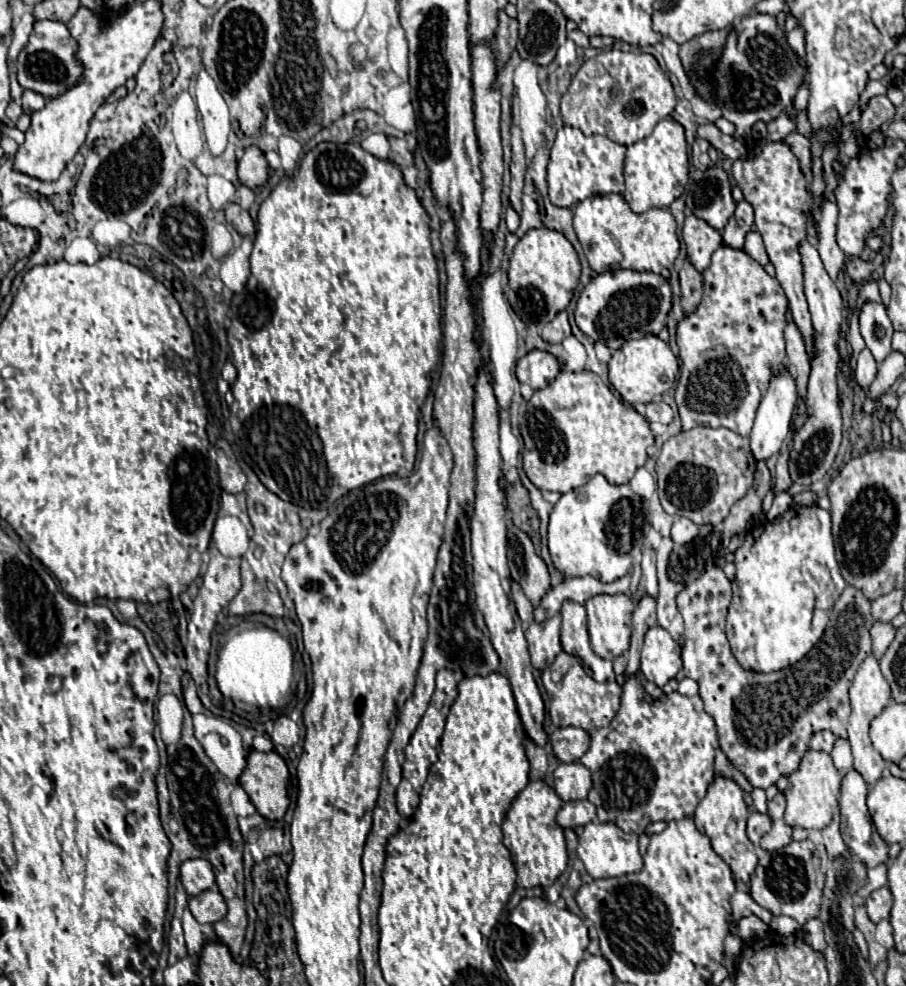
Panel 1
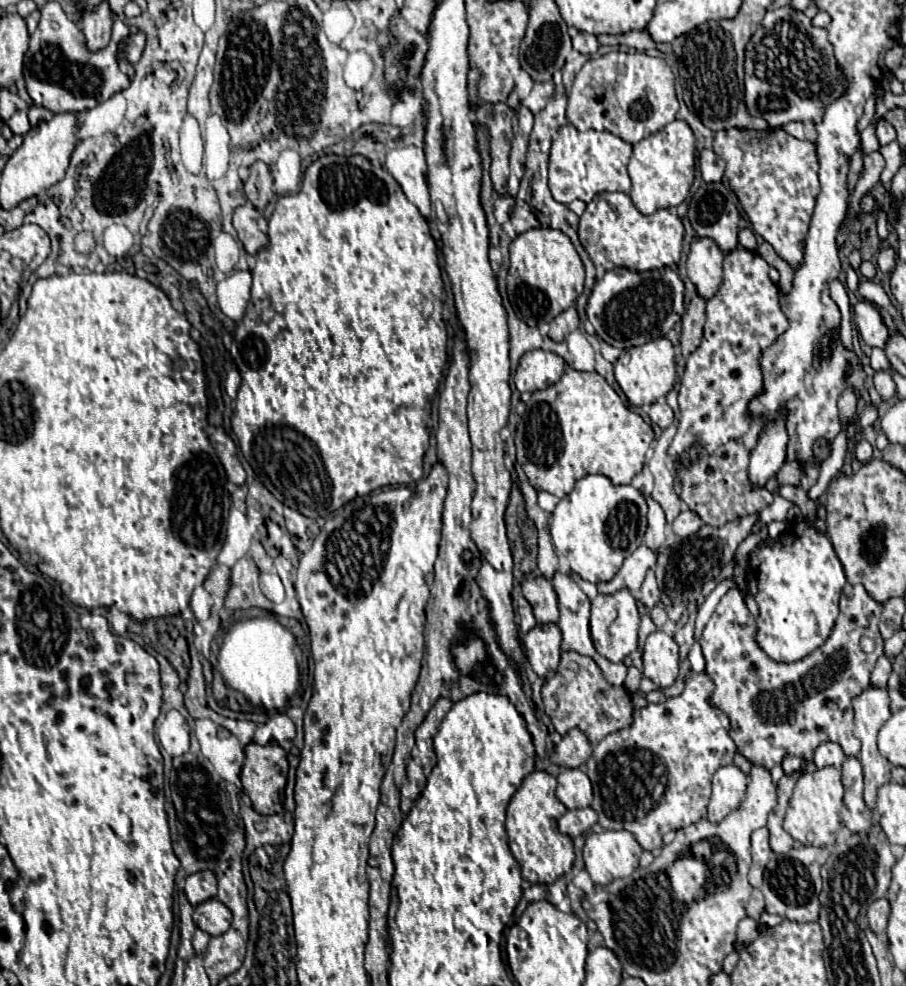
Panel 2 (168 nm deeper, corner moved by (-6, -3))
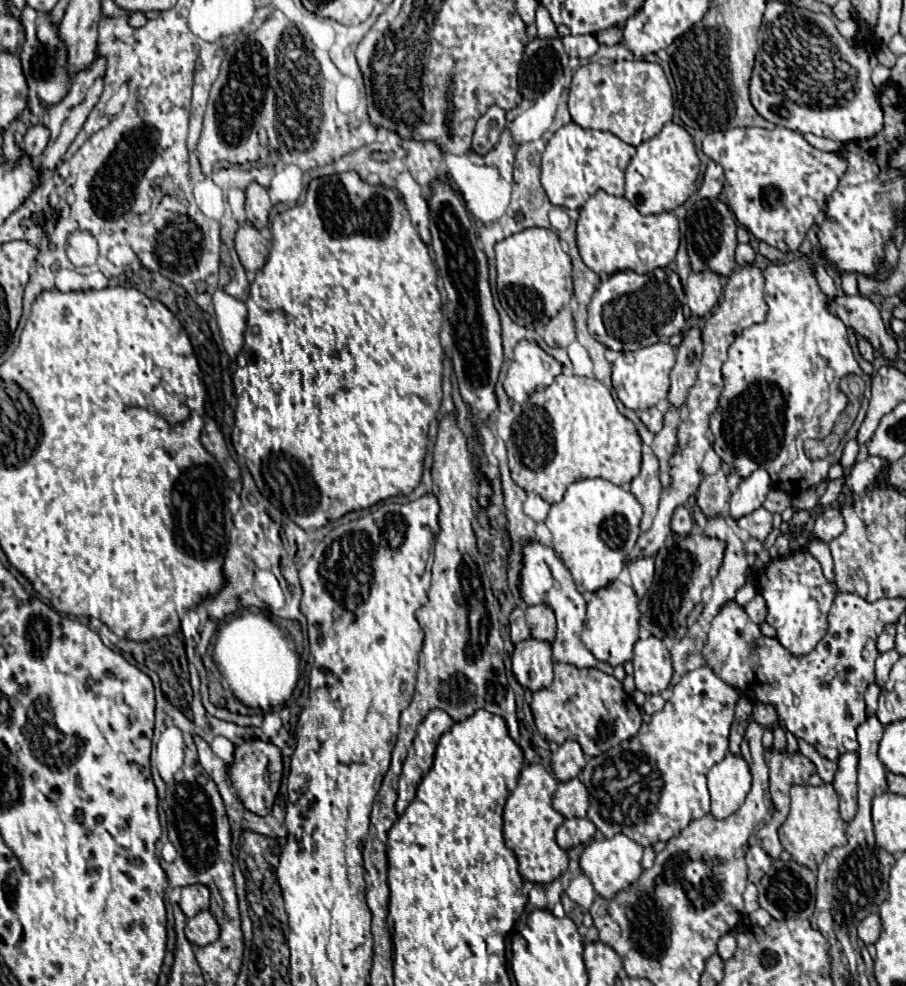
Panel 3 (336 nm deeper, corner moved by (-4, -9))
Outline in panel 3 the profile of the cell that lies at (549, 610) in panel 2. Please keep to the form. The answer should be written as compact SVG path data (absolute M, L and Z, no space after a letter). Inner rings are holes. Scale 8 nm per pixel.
M548 605L526 607L526 621L530 625L532 637L540 641L552 641L556 637L556 617Z

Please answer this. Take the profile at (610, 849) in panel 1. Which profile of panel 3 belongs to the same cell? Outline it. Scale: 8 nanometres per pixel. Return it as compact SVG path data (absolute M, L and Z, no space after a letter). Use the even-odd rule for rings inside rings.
M620 833L612 839L590 841L580 855L580 867L582 867L584 875L592 881L594 891L600 897L612 899L618 891L622 891L624 887L628 887L632 881L636 881L640 877L640 873L642 873L640 859L642 859L642 847L636 841L632 841Z

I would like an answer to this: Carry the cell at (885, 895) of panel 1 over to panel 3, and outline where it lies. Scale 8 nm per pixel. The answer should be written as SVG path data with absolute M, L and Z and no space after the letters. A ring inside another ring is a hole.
M872 913L868 915L860 925L858 925L858 937L870 945L870 943L876 943L880 939L880 915Z

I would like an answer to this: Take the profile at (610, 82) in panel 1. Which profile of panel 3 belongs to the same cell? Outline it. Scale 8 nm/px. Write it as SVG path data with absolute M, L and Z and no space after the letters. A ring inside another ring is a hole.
M590 61L582 67L576 69L572 77L572 87L570 87L570 99L568 99L568 109L572 115L572 121L580 125L582 129L598 129L598 131L610 131L612 135L620 137L624 143L638 147L642 141L652 139L664 123L672 121L674 113L674 95L670 91L668 79L658 63L648 63L648 61L610 61L606 65Z

